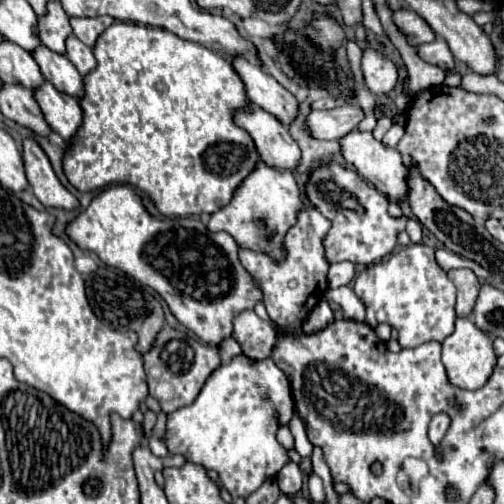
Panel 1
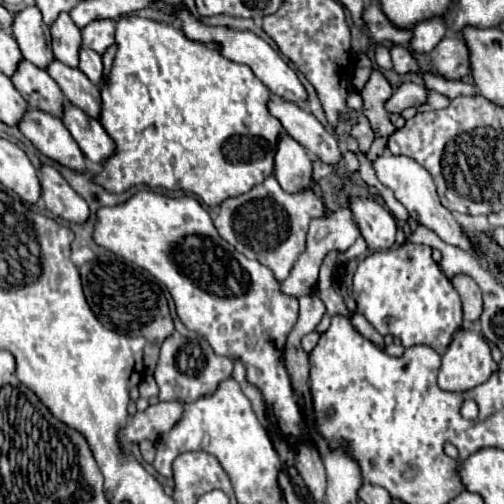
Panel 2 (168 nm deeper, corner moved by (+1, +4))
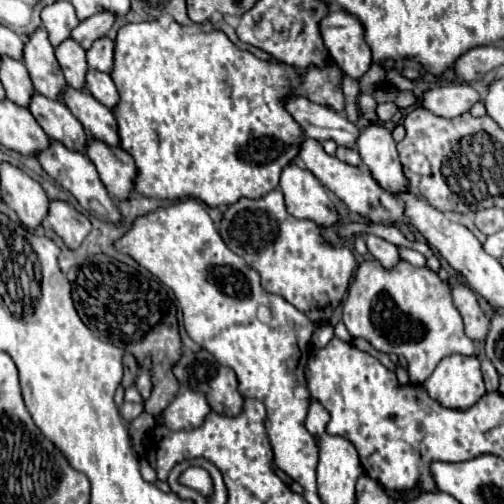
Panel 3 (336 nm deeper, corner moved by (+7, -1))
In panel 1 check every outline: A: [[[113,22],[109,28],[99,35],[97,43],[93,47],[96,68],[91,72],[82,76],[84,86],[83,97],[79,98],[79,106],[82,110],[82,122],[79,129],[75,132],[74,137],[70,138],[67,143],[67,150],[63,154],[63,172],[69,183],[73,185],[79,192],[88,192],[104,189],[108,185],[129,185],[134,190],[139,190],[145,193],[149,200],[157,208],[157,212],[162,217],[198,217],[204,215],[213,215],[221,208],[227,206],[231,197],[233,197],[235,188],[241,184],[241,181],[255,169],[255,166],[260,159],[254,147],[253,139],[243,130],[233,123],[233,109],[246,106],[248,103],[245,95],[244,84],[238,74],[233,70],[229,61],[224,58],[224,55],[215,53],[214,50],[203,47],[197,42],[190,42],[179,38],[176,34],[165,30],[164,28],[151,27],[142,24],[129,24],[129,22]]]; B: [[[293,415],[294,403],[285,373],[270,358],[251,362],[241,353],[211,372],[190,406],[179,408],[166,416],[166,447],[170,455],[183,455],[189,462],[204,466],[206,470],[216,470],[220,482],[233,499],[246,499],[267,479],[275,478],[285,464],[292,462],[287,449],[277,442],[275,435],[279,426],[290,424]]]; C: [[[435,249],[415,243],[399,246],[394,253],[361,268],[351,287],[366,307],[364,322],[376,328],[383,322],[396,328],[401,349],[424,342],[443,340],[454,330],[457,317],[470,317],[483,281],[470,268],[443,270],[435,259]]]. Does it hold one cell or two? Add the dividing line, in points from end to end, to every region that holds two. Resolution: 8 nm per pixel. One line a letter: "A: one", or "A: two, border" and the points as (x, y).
A: one
B: one
C: two, border (447, 271), (446, 273), (455, 289), (454, 307), (455, 313), (458, 316)

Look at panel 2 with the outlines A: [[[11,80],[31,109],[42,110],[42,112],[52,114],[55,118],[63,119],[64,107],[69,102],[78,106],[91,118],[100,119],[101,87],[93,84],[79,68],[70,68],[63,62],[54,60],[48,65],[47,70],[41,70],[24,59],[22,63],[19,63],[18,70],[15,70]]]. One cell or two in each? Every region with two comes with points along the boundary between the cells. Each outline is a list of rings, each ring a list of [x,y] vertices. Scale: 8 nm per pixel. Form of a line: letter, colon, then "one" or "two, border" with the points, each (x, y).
A: two, border (47, 70), (47, 73), (68, 101)

